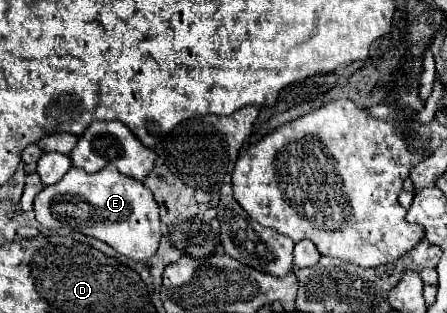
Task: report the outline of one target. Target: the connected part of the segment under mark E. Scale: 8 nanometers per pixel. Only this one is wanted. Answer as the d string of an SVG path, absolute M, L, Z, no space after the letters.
M72 167L64 179L54 185L46 185L34 197L36 221L46 229L72 229L94 239L100 239L114 247L118 253L134 259L146 261L156 253L162 239L160 211L154 197L140 181L122 175L116 167L104 167L98 173L86 173Z

